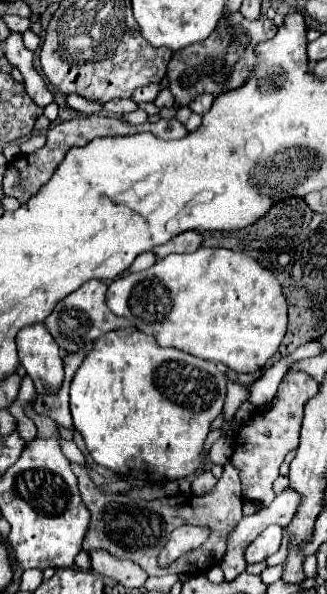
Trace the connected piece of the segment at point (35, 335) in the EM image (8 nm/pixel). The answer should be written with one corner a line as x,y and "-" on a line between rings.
44,323
24,327
18,333
16,343
20,363
32,379
36,395
50,395
54,391
60,391
64,379
62,357

